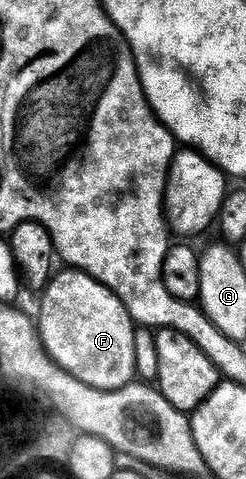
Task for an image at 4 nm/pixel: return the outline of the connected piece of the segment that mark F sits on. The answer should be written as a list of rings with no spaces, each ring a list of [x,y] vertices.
[[[67,267],[65,271],[59,271],[40,296],[42,309],[38,312],[36,332],[40,337],[40,344],[42,340],[43,346],[46,347],[45,355],[59,368],[95,390],[111,392],[135,383],[138,375],[136,370],[136,325],[134,319],[128,314],[124,302],[120,302],[120,298],[112,289],[104,286],[86,272],[80,272],[72,267]]]

